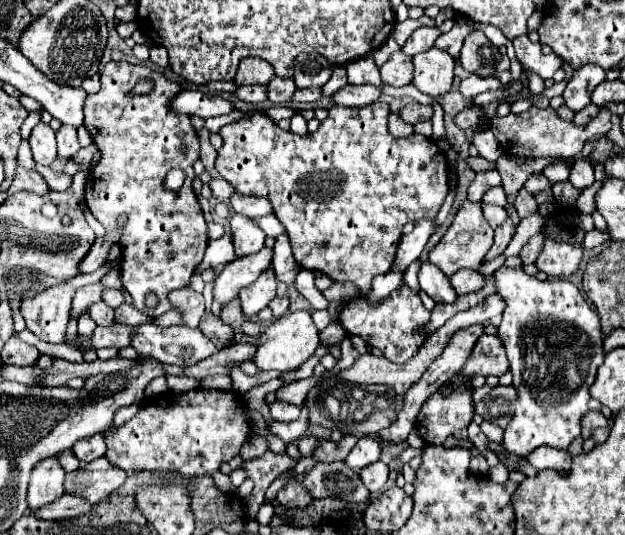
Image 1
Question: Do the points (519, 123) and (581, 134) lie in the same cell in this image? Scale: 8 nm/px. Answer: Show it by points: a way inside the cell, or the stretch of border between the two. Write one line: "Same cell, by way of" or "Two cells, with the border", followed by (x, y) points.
Same cell, by way of (554, 145), (569, 139)

